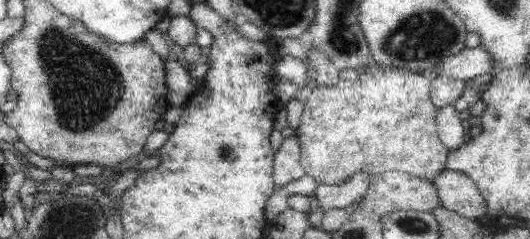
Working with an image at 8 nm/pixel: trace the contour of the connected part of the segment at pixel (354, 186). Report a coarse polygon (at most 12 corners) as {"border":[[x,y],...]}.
{"border":[[366,173],[339,185],[319,184],[312,196],[322,214],[348,209],[365,196]]}

